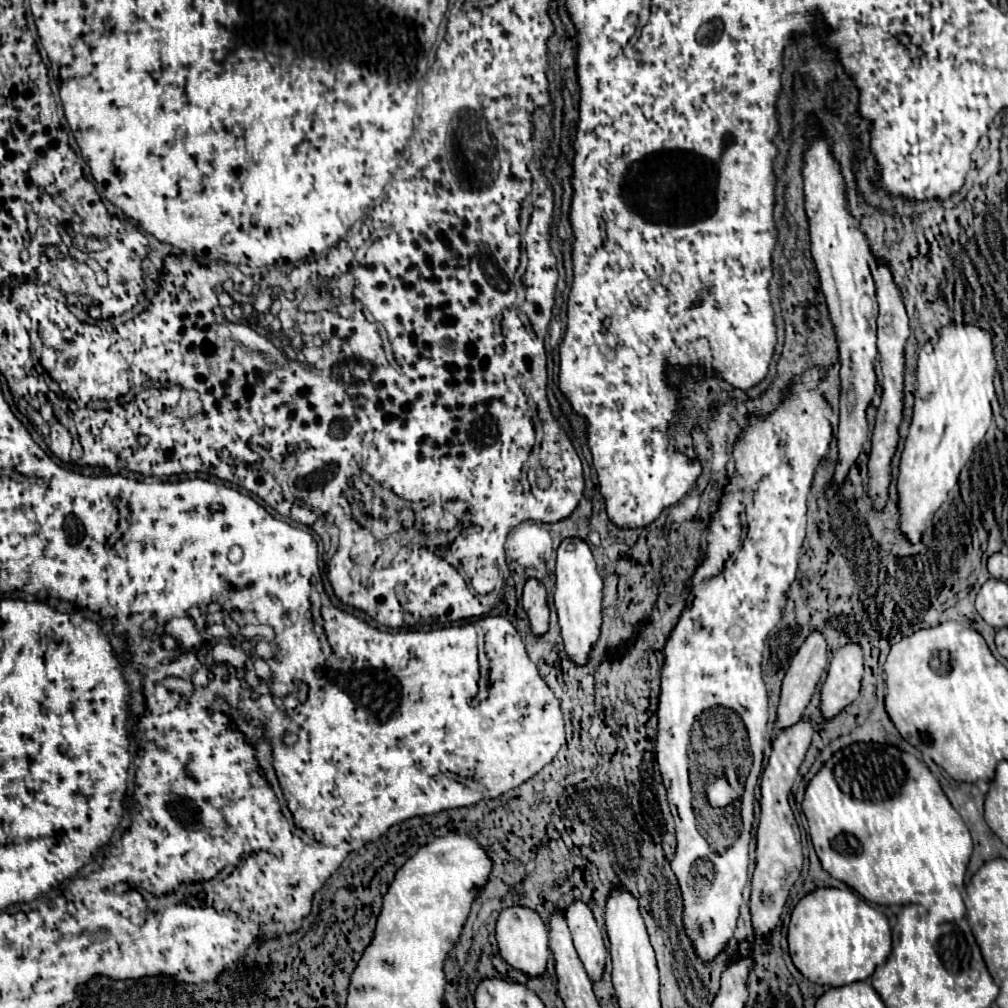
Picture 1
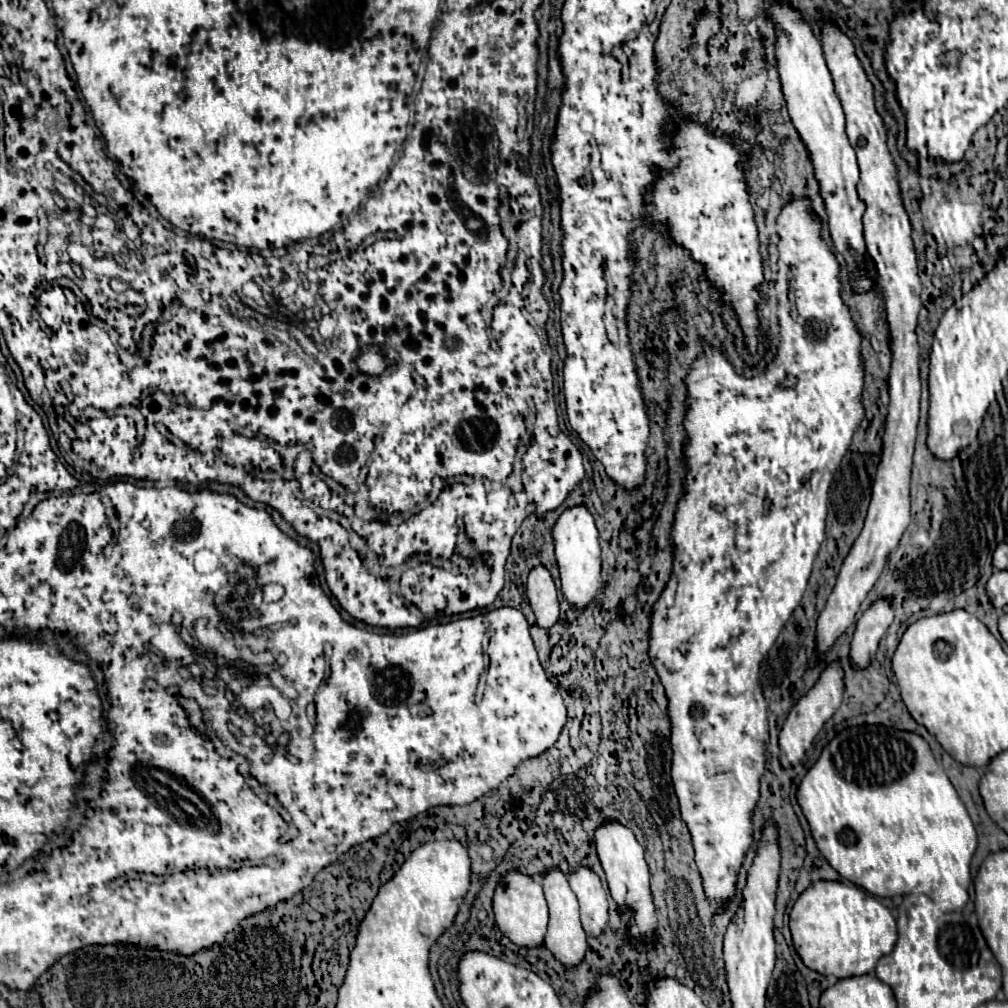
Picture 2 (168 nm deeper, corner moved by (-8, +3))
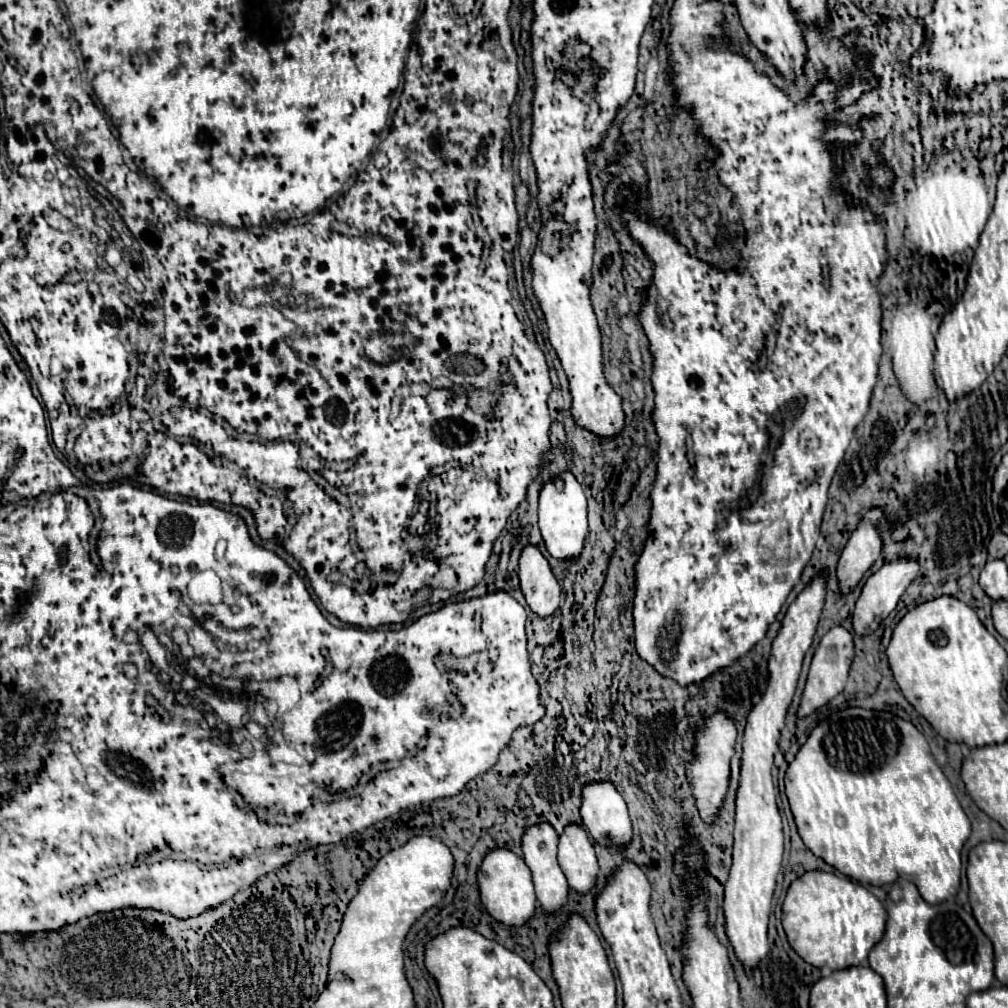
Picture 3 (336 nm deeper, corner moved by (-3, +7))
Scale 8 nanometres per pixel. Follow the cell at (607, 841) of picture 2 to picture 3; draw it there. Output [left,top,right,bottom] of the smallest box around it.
[581,783,633,849]

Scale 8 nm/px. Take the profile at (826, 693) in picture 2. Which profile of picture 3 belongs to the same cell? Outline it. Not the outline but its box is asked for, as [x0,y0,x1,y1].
[797,627,853,719]

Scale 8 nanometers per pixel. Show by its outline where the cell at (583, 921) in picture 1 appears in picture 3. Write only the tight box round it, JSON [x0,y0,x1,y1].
[559,825,599,895]

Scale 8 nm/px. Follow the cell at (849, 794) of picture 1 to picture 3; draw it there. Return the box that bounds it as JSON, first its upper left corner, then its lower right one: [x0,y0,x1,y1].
[785,707,971,905]

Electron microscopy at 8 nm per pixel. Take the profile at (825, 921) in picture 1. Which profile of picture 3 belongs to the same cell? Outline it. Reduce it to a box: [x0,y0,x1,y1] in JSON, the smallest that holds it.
[783,871,887,971]

